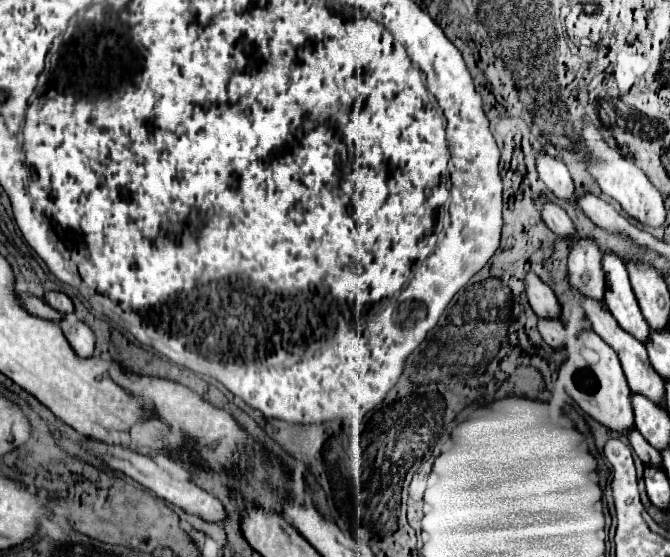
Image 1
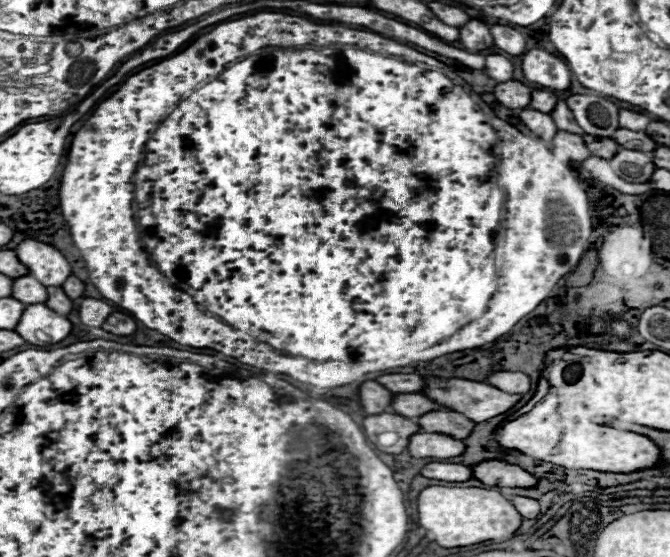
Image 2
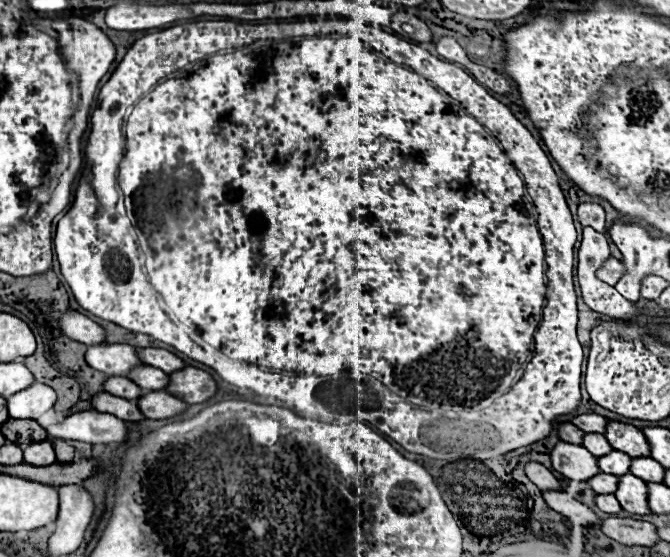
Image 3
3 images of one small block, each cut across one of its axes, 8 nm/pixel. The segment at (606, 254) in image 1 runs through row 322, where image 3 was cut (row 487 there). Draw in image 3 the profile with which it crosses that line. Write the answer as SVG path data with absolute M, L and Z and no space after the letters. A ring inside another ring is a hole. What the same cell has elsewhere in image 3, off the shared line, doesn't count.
M624 474L620 476L620 484L618 490L614 492L618 502L622 504L624 510L628 510L630 514L650 514L648 508L648 488L646 482L632 476L632 474Z

